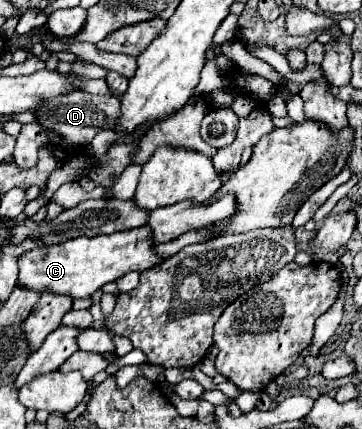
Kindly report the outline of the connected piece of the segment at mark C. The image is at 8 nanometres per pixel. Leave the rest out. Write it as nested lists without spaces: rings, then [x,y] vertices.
[[[147,226],[125,232],[113,232],[109,236],[79,236],[57,246],[41,246],[19,256],[19,280],[17,286],[31,288],[35,292],[55,292],[71,298],[89,298],[97,288],[107,282],[115,282],[131,270],[147,270],[161,262],[153,252],[151,230]]]

